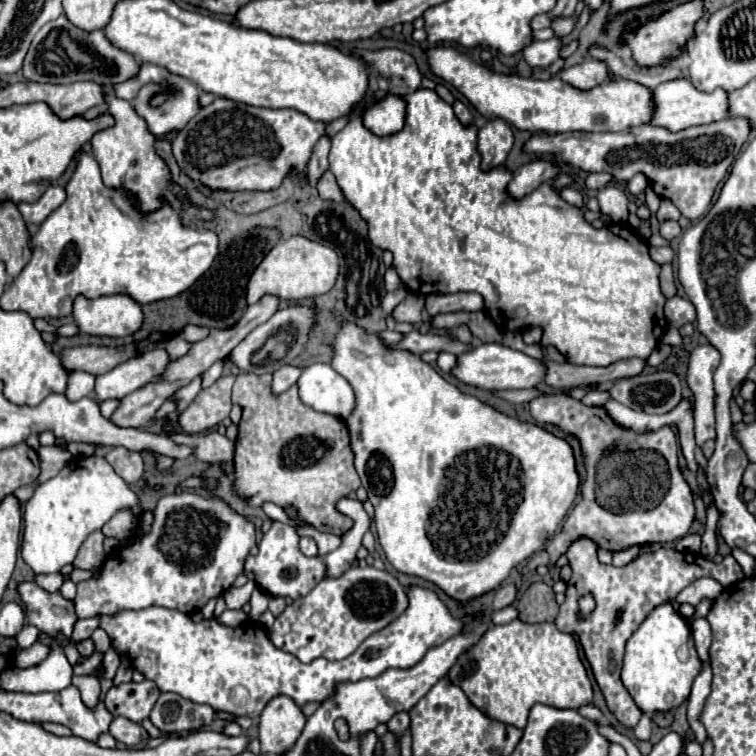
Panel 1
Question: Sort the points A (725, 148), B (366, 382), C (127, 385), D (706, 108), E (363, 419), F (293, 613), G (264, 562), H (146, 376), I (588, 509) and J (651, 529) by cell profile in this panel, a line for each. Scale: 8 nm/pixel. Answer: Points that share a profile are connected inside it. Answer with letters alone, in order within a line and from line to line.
A
B E
C H
D
F
G
I J

